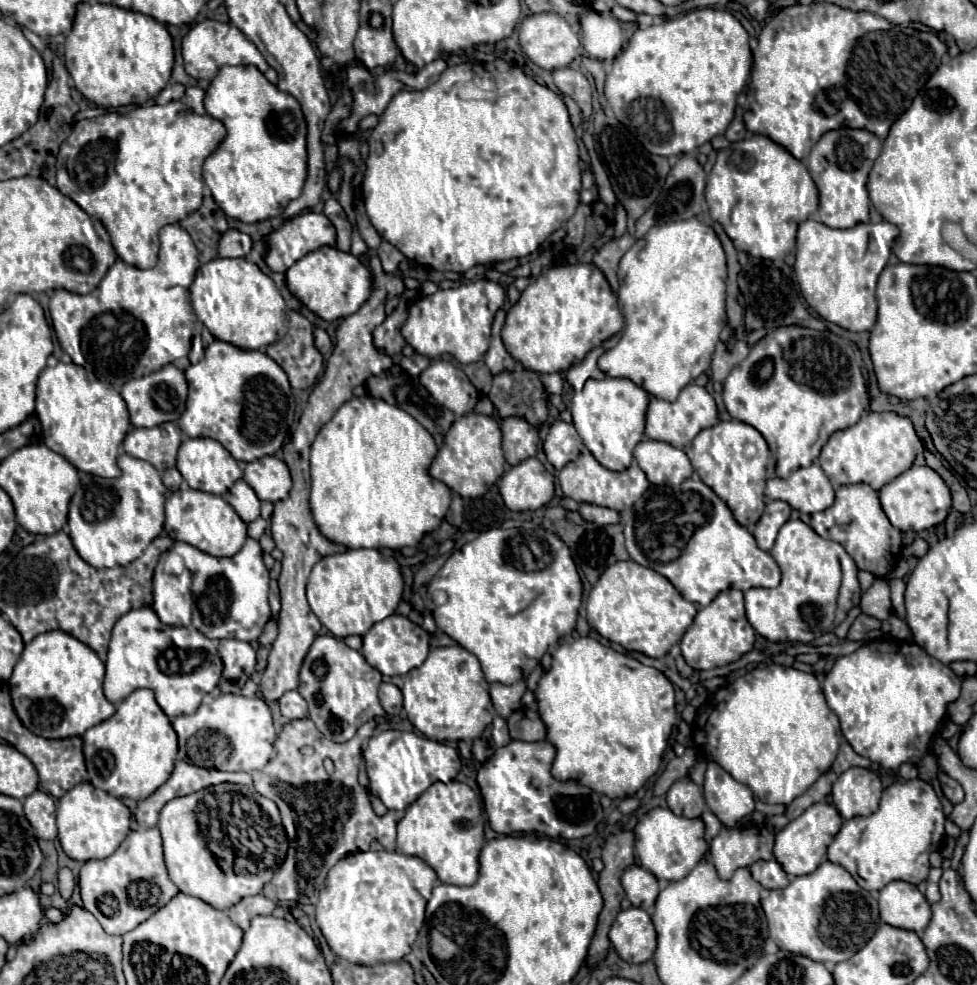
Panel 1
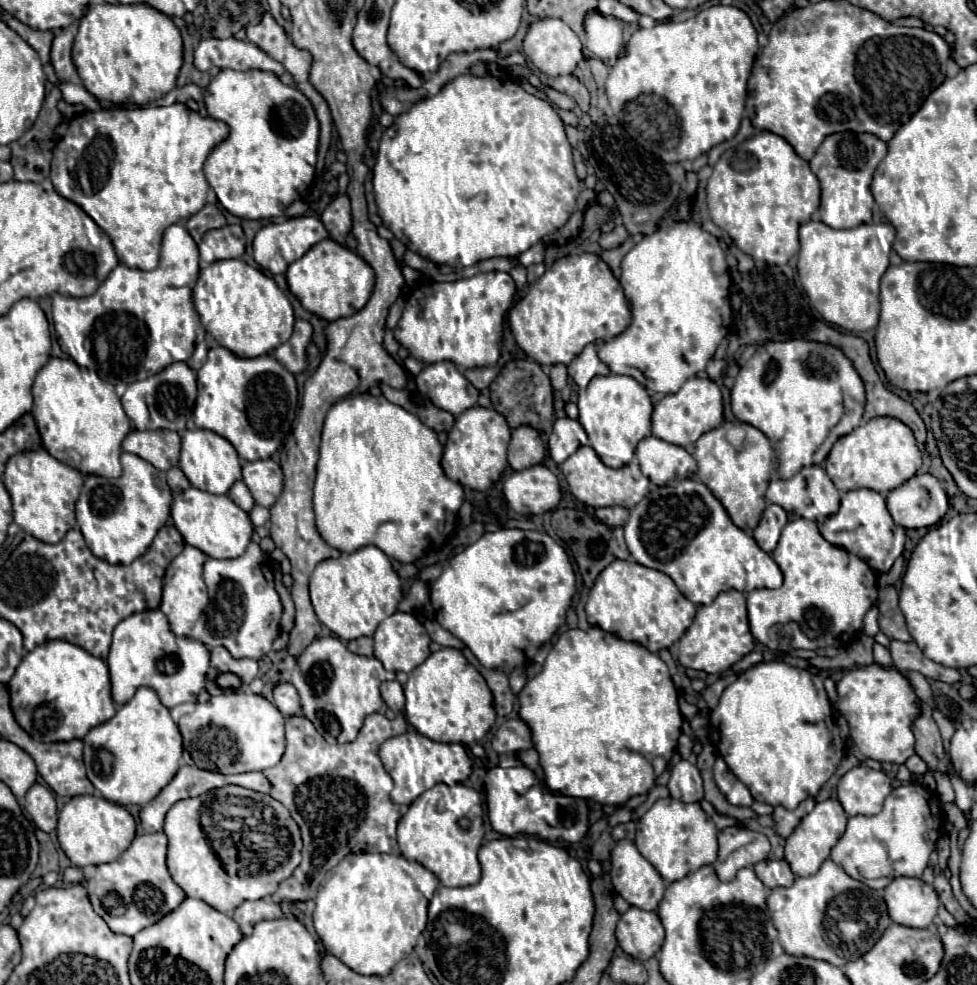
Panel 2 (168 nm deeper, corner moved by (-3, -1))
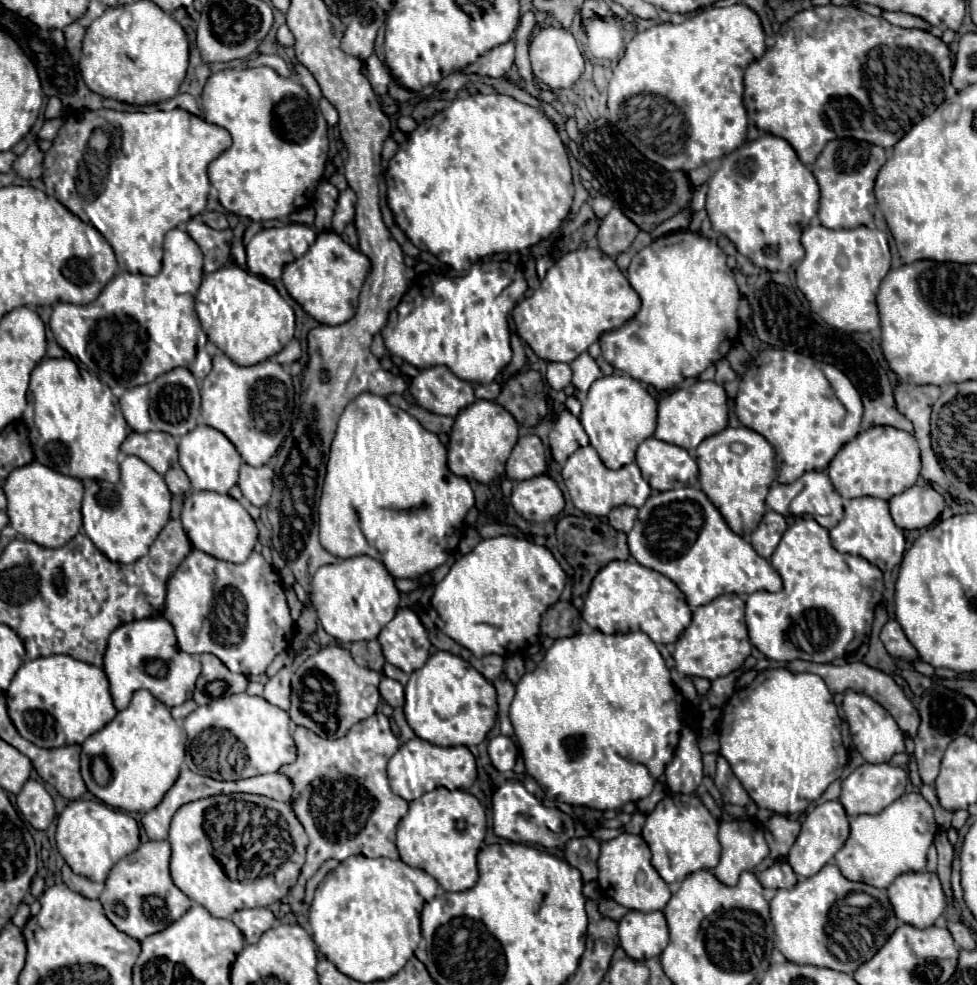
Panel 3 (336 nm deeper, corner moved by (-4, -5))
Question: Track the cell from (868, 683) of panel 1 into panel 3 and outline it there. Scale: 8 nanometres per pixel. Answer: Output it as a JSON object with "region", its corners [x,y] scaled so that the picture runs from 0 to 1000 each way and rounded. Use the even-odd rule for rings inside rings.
{"region":[[[868,701],[864,705],[862,719],[864,719],[866,731],[870,735],[870,745],[872,745],[872,751],[874,751],[874,759],[882,765],[882,770],[886,774],[893,774],[893,776],[911,774],[913,765],[925,763],[923,741],[919,739],[919,735],[915,733],[915,729],[899,713],[895,713],[888,707],[882,707],[882,705],[874,703],[874,701]]]}

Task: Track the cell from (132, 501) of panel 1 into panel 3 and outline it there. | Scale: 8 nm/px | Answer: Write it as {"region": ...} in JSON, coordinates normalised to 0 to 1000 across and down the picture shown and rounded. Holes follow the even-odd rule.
{"region":[[[129,463],[125,467],[125,485],[121,491],[88,487],[86,495],[86,540],[115,571],[135,573],[145,566],[174,526],[174,497],[168,483],[141,463]]]}

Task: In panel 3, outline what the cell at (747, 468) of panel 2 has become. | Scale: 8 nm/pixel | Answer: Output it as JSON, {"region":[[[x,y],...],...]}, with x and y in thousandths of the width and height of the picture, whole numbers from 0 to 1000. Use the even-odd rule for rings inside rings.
{"region":[[[745,434],[712,455],[712,469],[716,473],[716,495],[737,518],[739,526],[759,546],[768,546],[768,542],[776,536],[784,520],[784,502],[793,487],[792,455],[786,451],[782,443],[768,435]]]}

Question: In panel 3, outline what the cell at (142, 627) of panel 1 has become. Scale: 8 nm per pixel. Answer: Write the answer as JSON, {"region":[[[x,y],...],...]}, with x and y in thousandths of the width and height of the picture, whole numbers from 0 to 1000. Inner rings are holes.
{"region":[[[162,625],[121,636],[113,644],[104,678],[111,686],[119,721],[127,721],[133,715],[135,705],[143,698],[156,703],[158,709],[162,709],[172,719],[188,715],[197,709],[199,694],[207,676],[201,666],[182,658],[176,634],[168,625]],[[166,676],[170,676],[170,684],[166,684]]]}

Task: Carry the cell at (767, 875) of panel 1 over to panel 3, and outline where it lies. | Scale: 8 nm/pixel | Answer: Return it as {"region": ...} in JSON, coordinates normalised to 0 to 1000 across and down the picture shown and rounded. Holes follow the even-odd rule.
{"region":[[[805,873],[790,877],[782,885],[776,887],[776,893],[782,902],[811,902],[817,895],[817,889],[809,881]]]}

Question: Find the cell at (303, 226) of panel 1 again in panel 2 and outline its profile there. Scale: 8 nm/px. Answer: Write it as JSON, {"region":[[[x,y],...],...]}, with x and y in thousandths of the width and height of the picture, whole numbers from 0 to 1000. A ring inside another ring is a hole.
{"region":[[[304,219],[304,221],[296,221],[288,227],[269,229],[259,242],[261,266],[267,272],[275,274],[277,278],[290,278],[296,272],[296,268],[306,264],[314,254],[318,254],[324,246],[329,246],[333,242],[337,242],[337,236],[333,234],[333,227],[327,221],[320,221],[320,219]]]}

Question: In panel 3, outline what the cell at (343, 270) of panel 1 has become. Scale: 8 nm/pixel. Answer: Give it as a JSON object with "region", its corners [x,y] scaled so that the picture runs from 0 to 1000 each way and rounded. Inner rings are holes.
{"region":[[[340,234],[325,236],[321,248],[315,252],[309,262],[293,268],[289,274],[289,286],[295,298],[328,329],[350,329],[362,321],[366,313],[366,298],[379,276],[379,264],[354,248]]]}

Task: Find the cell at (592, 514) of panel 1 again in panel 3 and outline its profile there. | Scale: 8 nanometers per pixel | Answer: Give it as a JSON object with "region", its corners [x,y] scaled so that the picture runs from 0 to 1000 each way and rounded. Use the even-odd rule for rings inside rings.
{"region":[[[633,514],[622,522],[622,528],[631,538],[645,540],[649,534],[651,522],[653,522],[653,516],[649,516],[649,514]]]}

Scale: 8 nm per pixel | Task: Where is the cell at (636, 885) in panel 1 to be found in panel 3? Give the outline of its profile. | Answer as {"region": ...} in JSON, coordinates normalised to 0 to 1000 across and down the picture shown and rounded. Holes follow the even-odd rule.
{"region":[[[637,845],[635,849],[614,857],[612,897],[622,912],[631,914],[633,918],[645,924],[655,924],[655,926],[680,924],[680,920],[686,914],[684,897],[676,891],[676,887],[669,883],[665,875],[665,859],[661,859],[657,849],[643,845]]]}

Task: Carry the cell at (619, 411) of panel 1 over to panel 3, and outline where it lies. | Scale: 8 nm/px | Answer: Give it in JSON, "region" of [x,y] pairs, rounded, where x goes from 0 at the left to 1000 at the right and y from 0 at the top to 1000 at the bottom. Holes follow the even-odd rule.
{"region":[[[641,380],[616,382],[604,392],[602,404],[596,408],[594,428],[604,443],[606,455],[622,475],[633,477],[649,469],[653,451],[665,445],[671,437],[671,412],[671,404],[663,400],[653,386]]]}

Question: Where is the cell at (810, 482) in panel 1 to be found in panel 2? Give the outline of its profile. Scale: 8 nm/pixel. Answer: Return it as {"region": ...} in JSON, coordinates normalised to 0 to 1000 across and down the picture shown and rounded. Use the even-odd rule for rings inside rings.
{"region":[[[830,473],[824,474],[824,477],[821,476],[812,485],[808,485],[808,487],[789,487],[787,489],[787,495],[785,495],[785,508],[791,510],[791,512],[801,514],[806,520],[810,520],[814,524],[822,524],[824,527],[841,531],[849,525],[846,524],[849,520],[842,518],[842,516],[838,516],[838,514],[834,514],[832,512],[832,506],[828,504],[828,498],[826,497],[826,477],[828,475]]]}

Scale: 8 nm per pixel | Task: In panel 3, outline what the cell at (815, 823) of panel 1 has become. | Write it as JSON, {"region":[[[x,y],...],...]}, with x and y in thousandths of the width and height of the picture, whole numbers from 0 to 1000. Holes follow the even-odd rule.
{"region":[[[858,812],[839,814],[827,824],[825,832],[821,835],[819,849],[809,861],[807,877],[813,881],[817,889],[833,889],[843,877],[852,875],[854,867],[864,859],[866,851],[868,851],[868,828],[864,818]]]}

